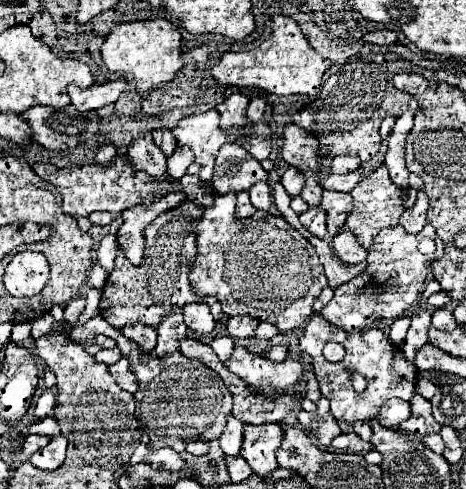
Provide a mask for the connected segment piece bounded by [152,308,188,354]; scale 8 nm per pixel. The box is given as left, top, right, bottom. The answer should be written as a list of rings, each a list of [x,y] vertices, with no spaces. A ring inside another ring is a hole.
[[[178,308],[174,312],[168,312],[158,326],[158,344],[152,352],[168,354],[168,350],[178,350],[178,342],[186,334],[188,334],[188,326],[184,324],[182,310]]]

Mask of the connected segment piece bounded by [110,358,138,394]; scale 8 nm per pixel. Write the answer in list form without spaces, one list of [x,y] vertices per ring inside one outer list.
[[[122,358],[116,366],[110,366],[110,372],[114,374],[114,380],[124,388],[128,390],[130,394],[134,394],[138,390],[138,382],[136,382],[136,376],[132,374],[130,366],[128,366],[128,358]]]

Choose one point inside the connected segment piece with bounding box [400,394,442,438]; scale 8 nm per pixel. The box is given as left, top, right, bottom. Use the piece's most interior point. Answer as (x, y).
(421, 422)

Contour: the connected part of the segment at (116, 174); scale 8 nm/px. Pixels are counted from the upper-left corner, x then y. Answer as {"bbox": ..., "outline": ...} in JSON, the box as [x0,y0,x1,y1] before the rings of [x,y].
{"bbox":[48,154,156,220],"outline":[[[118,154],[116,158],[112,158],[112,162],[104,166],[104,174],[100,166],[90,166],[86,170],[80,166],[66,166],[56,170],[56,174],[48,178],[48,182],[52,182],[62,196],[62,212],[76,220],[82,216],[90,216],[96,210],[120,214],[128,206],[156,202],[156,180],[144,170],[138,170],[128,154]]]}

